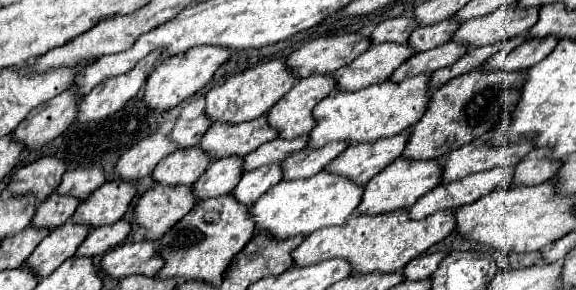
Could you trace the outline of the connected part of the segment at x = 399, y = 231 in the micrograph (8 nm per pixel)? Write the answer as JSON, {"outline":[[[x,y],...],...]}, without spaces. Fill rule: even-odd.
{"outline":[[[397,209],[381,215],[351,215],[347,223],[337,227],[323,227],[295,249],[293,261],[295,265],[313,265],[325,259],[347,259],[353,265],[353,273],[393,273],[401,271],[411,259],[425,253],[435,243],[443,241],[449,233],[455,231],[455,211],[437,211],[427,219],[413,221],[409,219],[407,209]]]}

